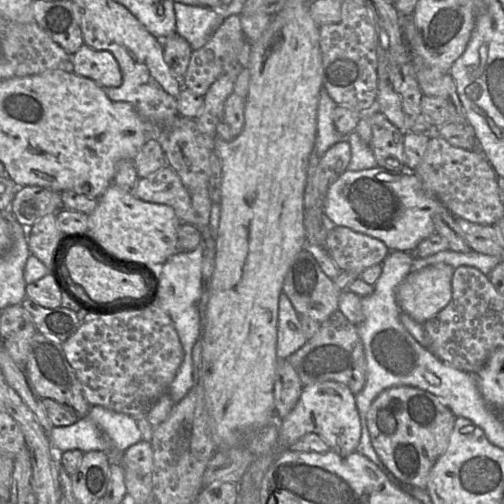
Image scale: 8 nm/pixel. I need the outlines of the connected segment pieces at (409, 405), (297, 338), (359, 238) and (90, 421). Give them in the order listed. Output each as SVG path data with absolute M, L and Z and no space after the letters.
M410 386L382 391L366 415L371 443L387 469L401 482L426 489L430 470L445 451L456 416L433 394Z
M281 293L278 302L276 344L276 354L279 359L286 359L308 341L302 330L299 316L289 298Z
M337 225L328 230L325 250L341 271L357 276L373 265L381 265L390 252L382 241Z
M91 406L88 415L70 426L52 427L47 436L57 453L70 450L101 451L111 459L117 459L132 445L142 440L136 421L122 413L102 406Z

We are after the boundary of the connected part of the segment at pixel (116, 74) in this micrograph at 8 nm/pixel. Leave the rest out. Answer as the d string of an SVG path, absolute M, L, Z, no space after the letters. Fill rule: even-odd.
M83 45L73 55L74 74L89 78L103 87L118 87L122 74L115 57L107 51L96 51Z

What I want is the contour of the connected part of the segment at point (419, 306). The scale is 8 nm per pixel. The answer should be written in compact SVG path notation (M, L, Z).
M438 263L410 272L396 291L400 310L423 325L450 302L454 270Z

